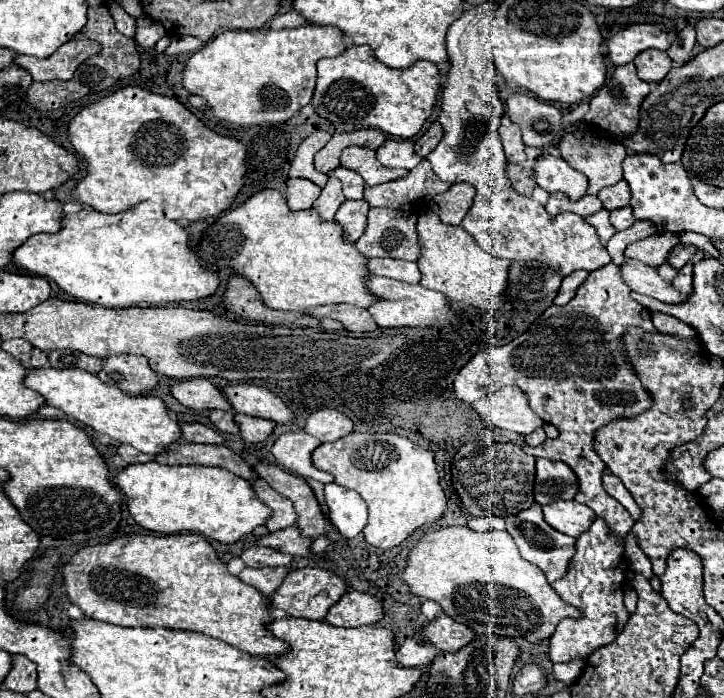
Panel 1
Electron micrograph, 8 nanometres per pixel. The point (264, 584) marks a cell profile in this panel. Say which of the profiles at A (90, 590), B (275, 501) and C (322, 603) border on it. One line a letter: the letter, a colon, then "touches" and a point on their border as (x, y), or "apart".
A: touches (253, 586)
B: apart
C: touches (281, 583)

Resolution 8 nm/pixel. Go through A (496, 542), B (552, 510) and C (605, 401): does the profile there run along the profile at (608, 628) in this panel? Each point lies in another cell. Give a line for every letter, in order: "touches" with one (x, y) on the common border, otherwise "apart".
A: touches (568, 603)
B: touches (587, 529)
C: touches (610, 526)

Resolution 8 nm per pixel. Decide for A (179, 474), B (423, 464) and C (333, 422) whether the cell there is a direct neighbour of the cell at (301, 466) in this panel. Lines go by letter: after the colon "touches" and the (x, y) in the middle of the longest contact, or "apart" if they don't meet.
A: apart
B: touches (319, 467)
C: touches (312, 435)

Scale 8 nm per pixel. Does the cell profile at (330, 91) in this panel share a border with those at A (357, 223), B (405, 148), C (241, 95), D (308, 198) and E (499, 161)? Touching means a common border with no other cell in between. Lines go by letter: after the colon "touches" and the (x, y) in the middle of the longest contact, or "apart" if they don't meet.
A: apart
B: touches (400, 138)
C: touches (316, 69)
D: apart
E: touches (441, 87)

